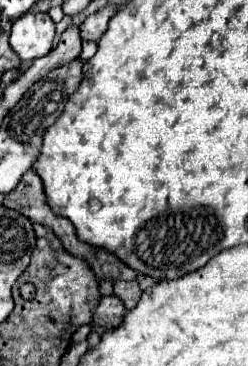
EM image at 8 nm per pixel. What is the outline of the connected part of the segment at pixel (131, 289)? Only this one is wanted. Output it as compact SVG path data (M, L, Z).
M115 281L113 289L115 289L115 295L123 301L125 309L133 309L141 299L139 281Z

